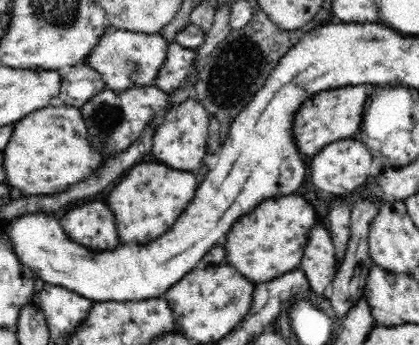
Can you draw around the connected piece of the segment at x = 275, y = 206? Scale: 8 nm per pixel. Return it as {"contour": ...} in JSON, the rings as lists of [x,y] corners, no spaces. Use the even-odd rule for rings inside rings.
{"contour":[[[295,193],[258,203],[256,209],[244,215],[226,237],[226,261],[236,267],[246,279],[256,283],[272,281],[282,273],[301,267],[307,233],[314,221],[319,222],[314,206]]]}

